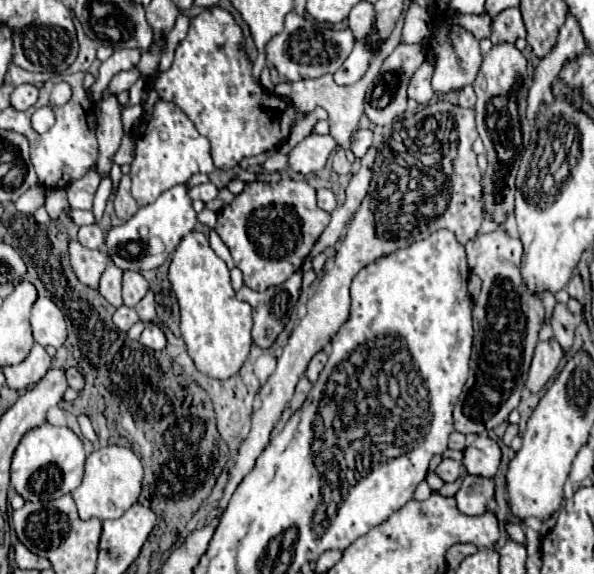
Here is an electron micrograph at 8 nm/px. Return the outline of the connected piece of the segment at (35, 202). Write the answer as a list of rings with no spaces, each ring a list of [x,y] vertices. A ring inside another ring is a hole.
[[[30,187],[24,195],[20,195],[20,199],[16,201],[16,209],[20,213],[26,215],[34,215],[36,209],[40,209],[44,205],[44,193],[40,187]]]

